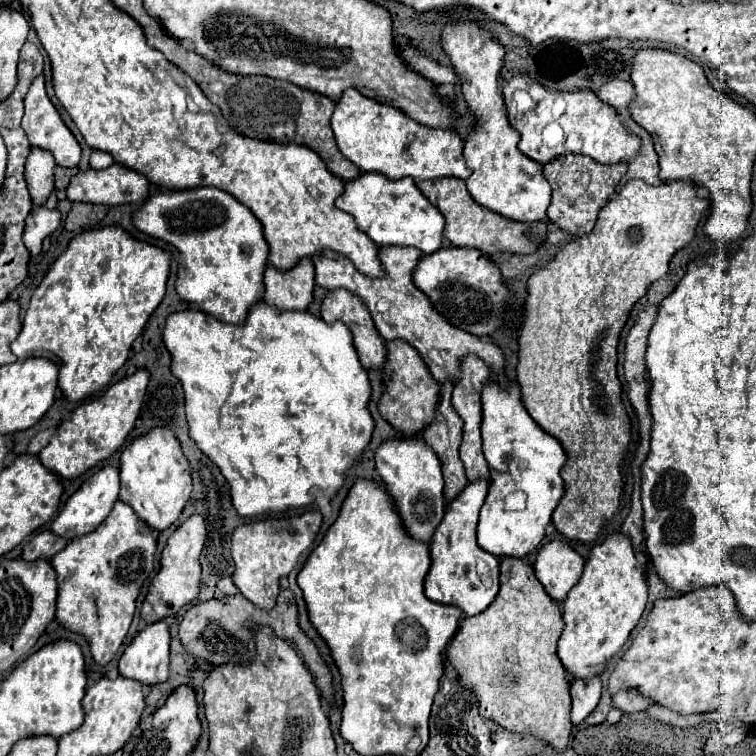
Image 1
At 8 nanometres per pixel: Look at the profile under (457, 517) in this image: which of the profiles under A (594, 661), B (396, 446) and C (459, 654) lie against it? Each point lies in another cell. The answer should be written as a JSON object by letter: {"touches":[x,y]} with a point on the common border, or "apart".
{"A":"apart","B":{"touches":[439,524]},"C":{"touches":[496,595]}}

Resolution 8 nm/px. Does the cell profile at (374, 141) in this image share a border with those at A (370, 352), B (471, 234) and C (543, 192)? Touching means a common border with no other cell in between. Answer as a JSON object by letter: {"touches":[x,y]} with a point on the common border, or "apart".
{"A":"apart","B":{"touches":[442,177]},"C":{"touches":[465,161]}}

